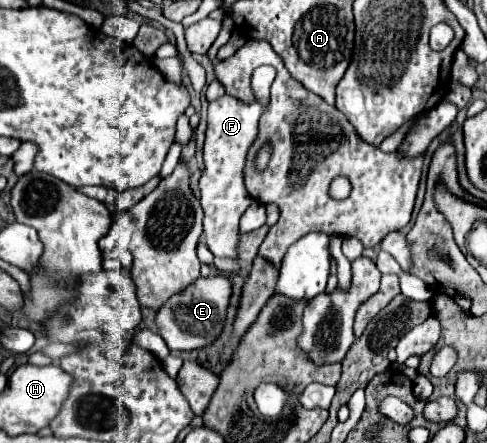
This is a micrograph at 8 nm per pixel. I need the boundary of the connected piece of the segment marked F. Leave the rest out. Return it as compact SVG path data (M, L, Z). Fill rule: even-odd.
M221 96L219 100L209 102L209 118L207 118L207 138L205 138L205 170L201 174L201 206L205 212L203 228L205 228L205 244L215 256L233 258L237 256L237 240L239 240L239 218L251 204L251 196L243 184L243 164L245 154L251 142L257 136L257 108L253 104L241 104L233 96Z

